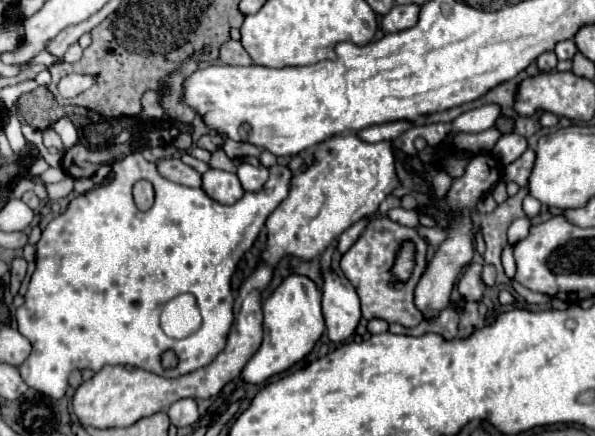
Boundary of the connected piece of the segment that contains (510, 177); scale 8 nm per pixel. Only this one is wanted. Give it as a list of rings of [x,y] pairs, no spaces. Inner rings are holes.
[[[528,148],[516,162],[504,166],[502,182],[516,182],[518,186],[526,186],[532,166],[534,166],[534,150]]]

